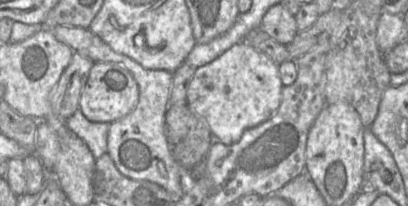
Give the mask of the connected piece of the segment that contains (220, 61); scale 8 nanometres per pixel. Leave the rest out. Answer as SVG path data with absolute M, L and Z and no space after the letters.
M239 42L208 64L196 68L187 90L188 107L207 124L214 141L232 145L245 130L270 119L281 102L278 64L249 42Z

